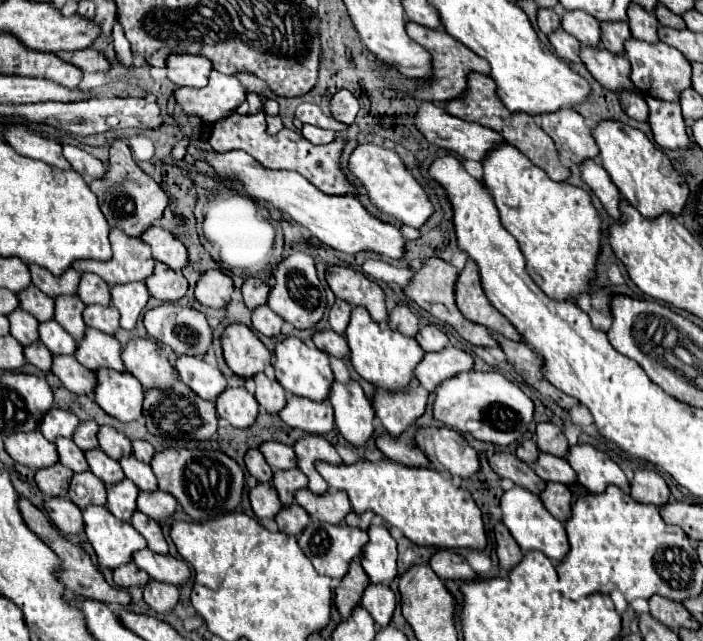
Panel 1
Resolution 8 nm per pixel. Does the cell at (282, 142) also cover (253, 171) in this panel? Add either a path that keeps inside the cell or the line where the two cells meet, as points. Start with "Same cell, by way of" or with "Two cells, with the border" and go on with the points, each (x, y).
Two cells, with the border (213, 149), (220, 152), (233, 149), (245, 150), (260, 164), (266, 166), (266, 168), (298, 172), (298, 174), (307, 178), (316, 186)

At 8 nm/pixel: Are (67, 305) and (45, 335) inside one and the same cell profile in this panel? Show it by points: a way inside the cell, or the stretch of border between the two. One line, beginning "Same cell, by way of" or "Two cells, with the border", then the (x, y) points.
Two cells, with the border (54, 320), (78, 342)

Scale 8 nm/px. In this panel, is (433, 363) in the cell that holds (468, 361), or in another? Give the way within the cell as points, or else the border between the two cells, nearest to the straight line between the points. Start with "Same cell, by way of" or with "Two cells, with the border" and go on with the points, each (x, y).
Same cell, by way of (451, 366)

